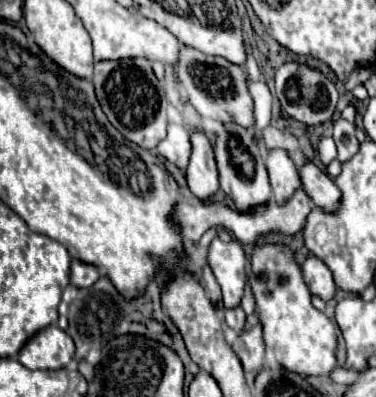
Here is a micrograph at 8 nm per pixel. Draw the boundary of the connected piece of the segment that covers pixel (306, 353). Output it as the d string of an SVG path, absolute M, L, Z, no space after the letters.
M274 244L254 248L248 278L256 298L260 324L264 326L264 342L274 360L300 376L330 376L338 364L336 326L312 306L308 286L304 284L292 250Z

